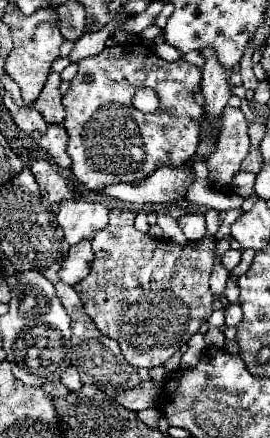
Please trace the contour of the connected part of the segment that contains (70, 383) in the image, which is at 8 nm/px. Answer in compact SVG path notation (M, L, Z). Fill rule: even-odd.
M69 367L63 375L61 375L61 381L63 385L69 389L69 391L79 391L81 389L81 379L79 379L79 373L75 367Z

